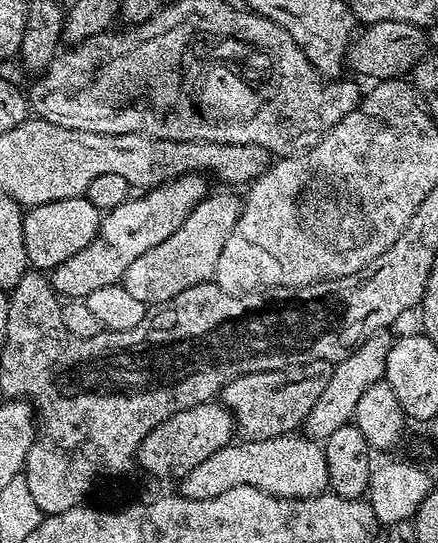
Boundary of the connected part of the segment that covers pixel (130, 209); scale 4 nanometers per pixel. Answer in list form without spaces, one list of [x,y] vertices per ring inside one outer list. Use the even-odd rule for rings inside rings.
[[[191,173],[179,179],[161,183],[159,187],[151,187],[145,193],[135,194],[126,199],[124,205],[116,205],[116,209],[105,212],[92,245],[80,249],[80,253],[68,257],[68,261],[64,261],[64,265],[49,272],[48,278],[51,285],[54,286],[54,290],[58,292],[59,296],[66,299],[85,300],[86,296],[96,293],[96,289],[104,289],[113,283],[121,284],[128,265],[132,265],[132,261],[136,261],[136,257],[148,253],[148,249],[160,245],[160,241],[172,237],[172,233],[176,233],[176,229],[180,229],[180,225],[184,225],[184,221],[193,213],[196,205],[200,205],[200,201],[208,194],[205,181],[207,182],[201,174]]]

